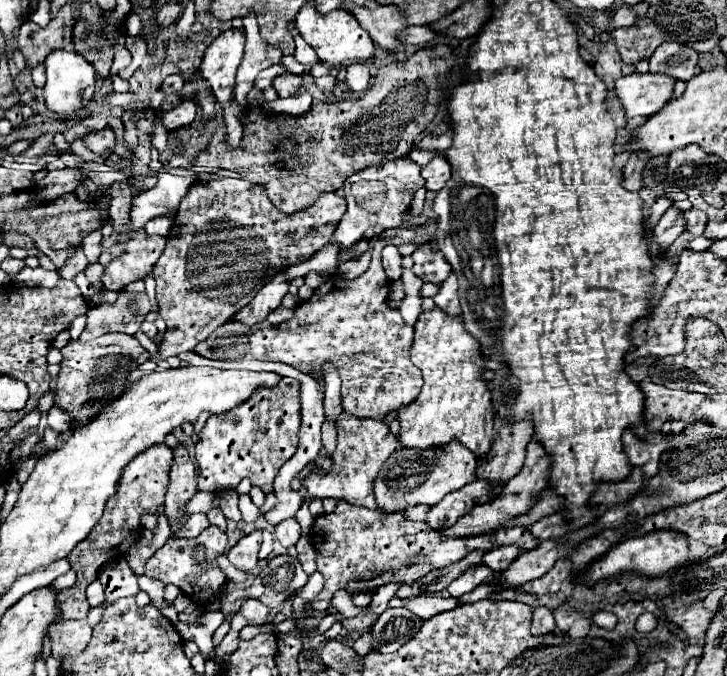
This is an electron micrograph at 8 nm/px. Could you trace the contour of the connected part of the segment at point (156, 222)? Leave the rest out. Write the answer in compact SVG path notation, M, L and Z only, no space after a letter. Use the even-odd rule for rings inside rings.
M161 216L161 218L153 218L153 220L149 220L147 224L145 224L145 232L147 234L159 234L159 236L169 236L169 230L171 230L171 218L165 218L165 216Z

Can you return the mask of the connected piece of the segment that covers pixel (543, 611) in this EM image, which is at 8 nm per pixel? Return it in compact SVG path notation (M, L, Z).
M545 606L533 608L533 634L543 636L543 634L553 632L553 630L557 630L553 612L549 608L545 608Z

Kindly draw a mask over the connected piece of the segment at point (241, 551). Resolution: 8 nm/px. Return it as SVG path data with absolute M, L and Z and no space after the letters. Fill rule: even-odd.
M261 530L251 532L249 536L241 538L229 552L227 558L229 562L243 570L243 572L251 572L257 566L257 554L259 554L259 546L261 546Z

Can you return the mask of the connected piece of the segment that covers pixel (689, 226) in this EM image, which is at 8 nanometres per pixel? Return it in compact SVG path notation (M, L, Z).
M691 208L691 210L681 212L681 216L685 220L685 232L689 232L693 236L701 236L703 234L703 228L707 224L707 216L703 216L701 210Z

